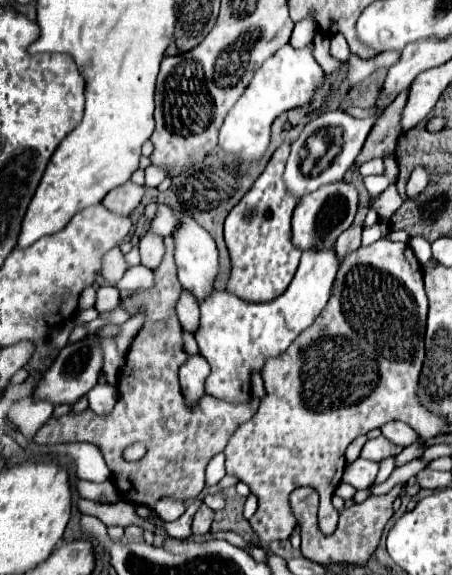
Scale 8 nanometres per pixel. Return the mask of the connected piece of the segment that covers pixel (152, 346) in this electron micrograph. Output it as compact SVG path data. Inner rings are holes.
M171 236L165 238L165 258L161 266L155 270L155 286L149 290L141 290L133 298L121 302L129 314L137 314L141 306L145 306L145 324L135 336L125 366L119 374L119 400L111 414L97 416L91 410L81 414L67 414L61 418L50 418L43 430L35 435L38 445L59 444L59 442L91 442L95 444L107 468L111 470L111 478L121 494L129 502L155 506L155 502L163 496L173 496L179 500L197 498L205 488L205 468L209 460L223 452L227 440L237 430L239 424L247 422L255 416L259 408L259 398L265 396L261 374L251 376L251 406L231 406L229 402L219 402L211 396L203 396L203 400L189 410L185 406L183 394L179 390L177 370L189 354L183 348L181 326L175 314L175 304L179 294L183 292L177 280L177 266L173 262L175 240ZM145 442L147 454L137 462L125 462L121 452L133 444Z

